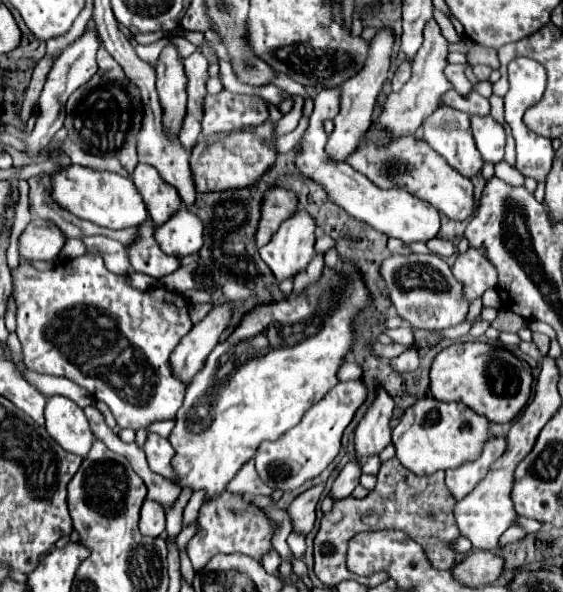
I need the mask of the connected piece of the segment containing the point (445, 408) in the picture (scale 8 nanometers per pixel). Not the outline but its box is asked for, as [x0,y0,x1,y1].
[392,397,490,475]

